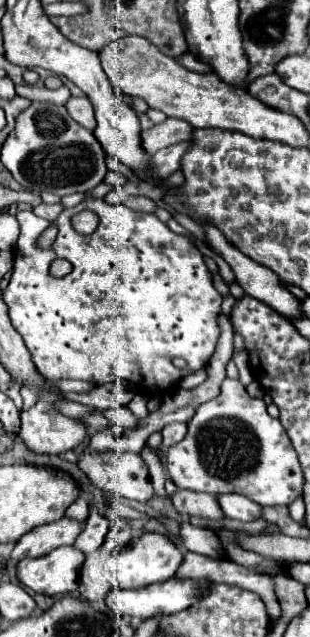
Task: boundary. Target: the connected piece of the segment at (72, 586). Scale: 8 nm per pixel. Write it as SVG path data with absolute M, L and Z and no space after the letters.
M60 547L46 557L22 559L18 569L18 581L42 595L60 597L78 589L78 573L84 563L84 553L76 547Z

